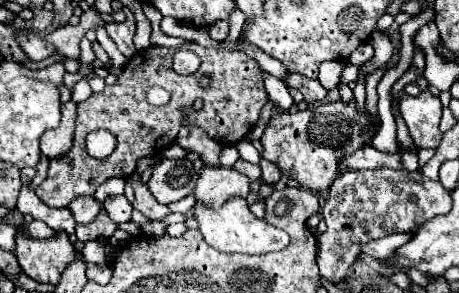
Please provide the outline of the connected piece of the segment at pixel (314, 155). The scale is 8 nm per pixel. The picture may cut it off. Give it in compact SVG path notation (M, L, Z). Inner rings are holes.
M341 101L317 105L305 111L273 115L261 137L261 157L275 163L281 169L281 175L295 179L299 185L313 191L325 191L331 187L335 175L339 175L339 159L369 143L377 129L379 123L371 121L365 111L357 111L355 103L343 105Z

